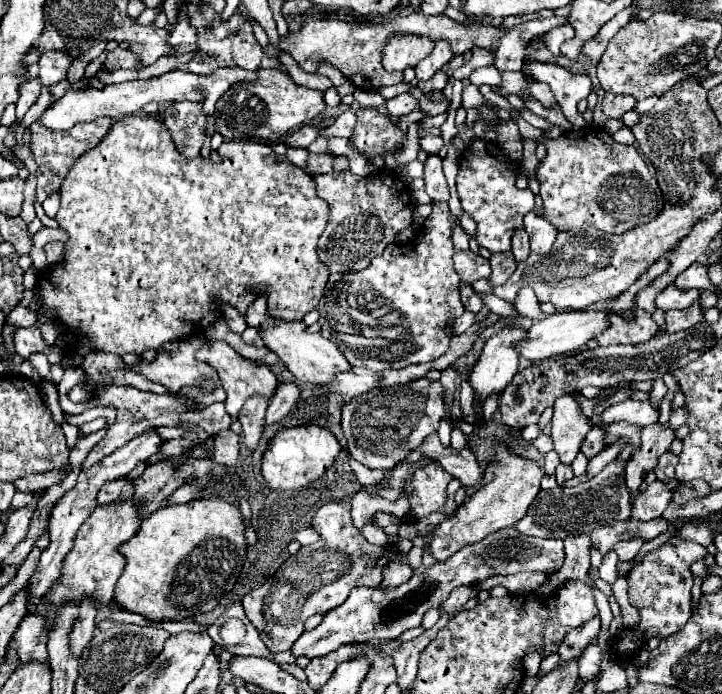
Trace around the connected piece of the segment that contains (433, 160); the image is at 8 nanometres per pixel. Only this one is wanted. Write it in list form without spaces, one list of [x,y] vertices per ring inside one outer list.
[[[430,154],[428,160],[424,162],[424,170],[426,170],[426,194],[432,198],[432,200],[444,200],[448,202],[448,184],[446,184],[446,178],[442,174],[442,158],[438,154]]]

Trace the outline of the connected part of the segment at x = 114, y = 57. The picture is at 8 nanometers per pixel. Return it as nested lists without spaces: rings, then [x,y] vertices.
[[[116,48],[112,52],[108,52],[108,58],[104,62],[104,66],[114,72],[120,68],[130,68],[130,70],[140,70],[142,64],[138,64],[138,58],[134,56],[134,52],[124,50],[124,48]]]

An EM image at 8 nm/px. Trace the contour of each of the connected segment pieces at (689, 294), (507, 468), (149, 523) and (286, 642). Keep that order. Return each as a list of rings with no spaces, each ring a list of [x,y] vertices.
[[[674,284],[666,286],[658,296],[656,296],[656,306],[660,310],[684,310],[688,308],[694,300],[698,300],[700,292],[698,290],[680,290]]]
[[[496,444],[496,460],[488,464],[484,476],[486,478],[482,482],[482,488],[476,490],[472,498],[454,512],[452,518],[434,526],[430,550],[436,556],[436,560],[446,560],[454,552],[458,552],[458,548],[474,544],[502,528],[514,526],[522,516],[526,516],[530,502],[540,492],[540,480],[544,472],[532,460],[518,458],[512,452],[508,452],[502,444]]]
[[[220,498],[164,506],[142,520],[138,534],[120,544],[118,552],[124,556],[126,564],[114,588],[114,602],[128,612],[142,614],[150,622],[186,620],[194,614],[214,610],[236,584],[246,560],[244,520],[238,506],[232,506]]]
[[[328,502],[320,506],[312,518],[312,528],[320,534],[320,540],[300,548],[272,578],[242,598],[248,620],[272,652],[290,650],[294,640],[302,636],[304,622],[312,614],[326,614],[340,606],[354,586],[380,586],[382,568],[396,558],[390,546],[370,544],[360,534],[350,518],[350,502]]]

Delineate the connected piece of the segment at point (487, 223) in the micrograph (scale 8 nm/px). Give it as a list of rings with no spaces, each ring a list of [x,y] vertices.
[[[476,138],[460,158],[460,170],[456,176],[456,190],[460,204],[466,214],[478,224],[476,242],[478,246],[494,252],[508,252],[516,230],[520,230],[522,218],[534,208],[534,194],[530,188],[516,188],[516,168],[508,154],[502,152],[494,142],[484,142]]]

